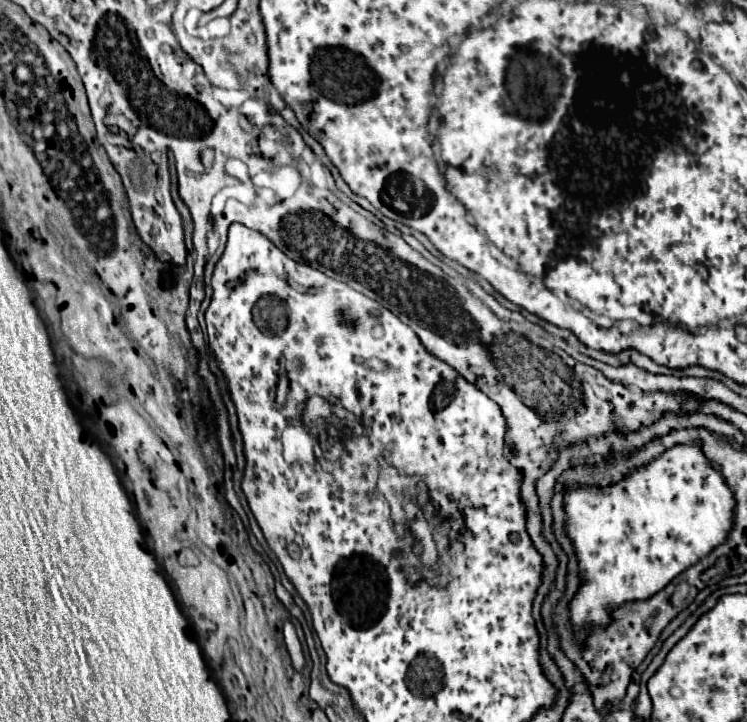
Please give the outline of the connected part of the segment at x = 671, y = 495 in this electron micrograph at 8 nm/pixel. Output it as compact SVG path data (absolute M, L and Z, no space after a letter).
M677 445L665 451L657 461L647 467L633 471L627 479L613 487L591 489L577 487L565 495L565 517L567 533L579 549L579 569L587 573L583 589L571 601L571 621L607 621L607 605L621 605L623 601L647 599L663 589L681 571L703 559L715 545L727 539L727 529L731 529L731 489L723 485L723 477L707 465L699 445Z

